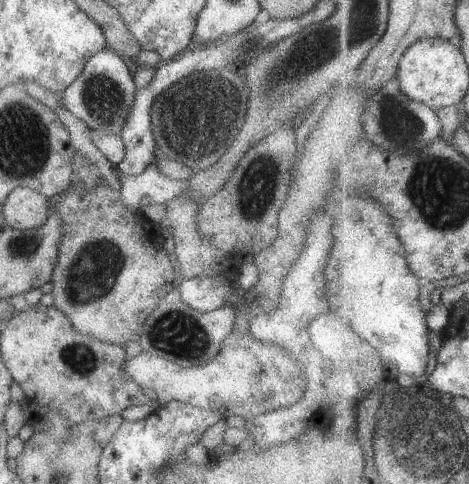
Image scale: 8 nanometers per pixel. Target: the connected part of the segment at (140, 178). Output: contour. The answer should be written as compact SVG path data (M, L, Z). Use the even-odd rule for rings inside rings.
M155 165L147 166L137 176L123 174L117 168L114 171L121 184L119 188L121 202L133 213L137 212L140 207L139 200L144 195L149 196L154 203L164 204L187 192L187 182L165 178Z

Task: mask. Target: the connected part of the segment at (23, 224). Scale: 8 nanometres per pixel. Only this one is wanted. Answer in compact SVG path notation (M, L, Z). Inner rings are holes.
M15 187L4 200L2 219L15 230L39 228L49 216L48 199L27 187Z

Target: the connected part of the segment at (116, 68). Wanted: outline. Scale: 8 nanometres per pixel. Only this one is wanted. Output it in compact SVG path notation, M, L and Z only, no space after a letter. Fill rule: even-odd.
M103 49L87 59L79 76L63 91L59 102L65 110L80 118L89 129L121 138L121 128L133 104L136 86L120 55Z

